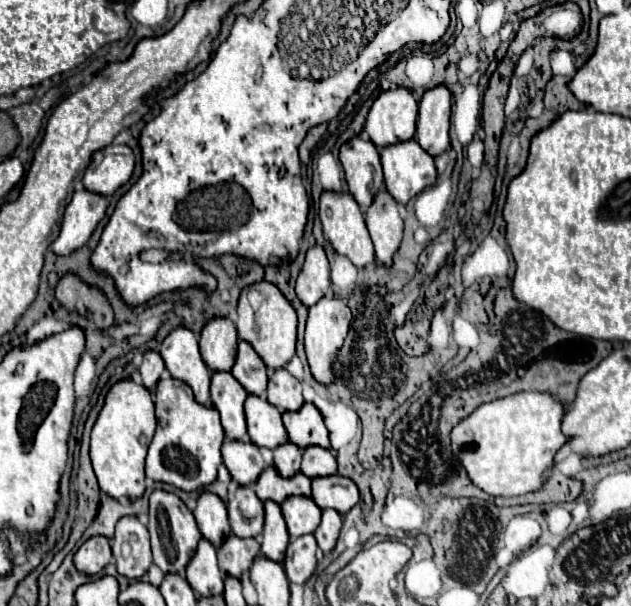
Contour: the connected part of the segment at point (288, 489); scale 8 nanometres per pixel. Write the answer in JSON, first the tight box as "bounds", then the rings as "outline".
{"bounds":[252,466,310,502],"outline":[[[268,466],[252,488],[262,502],[282,502],[284,498],[296,494],[310,496],[310,478],[306,478],[304,474],[294,474],[294,478],[278,478],[278,470],[274,470],[274,466]]]}

